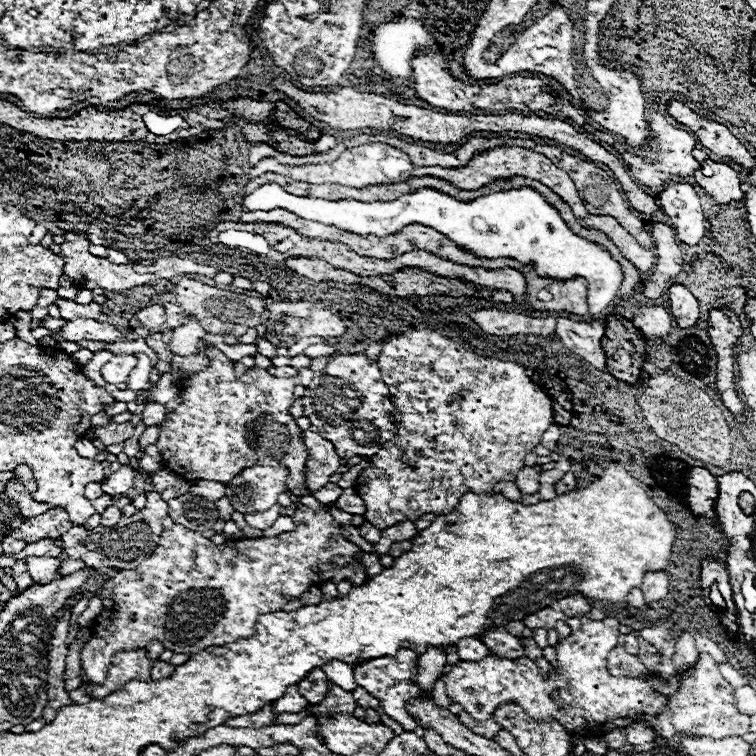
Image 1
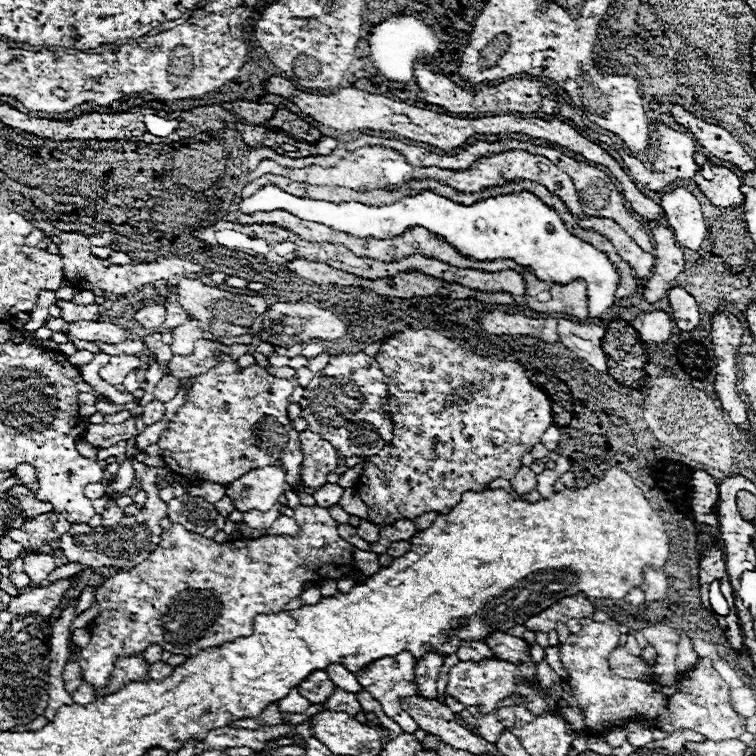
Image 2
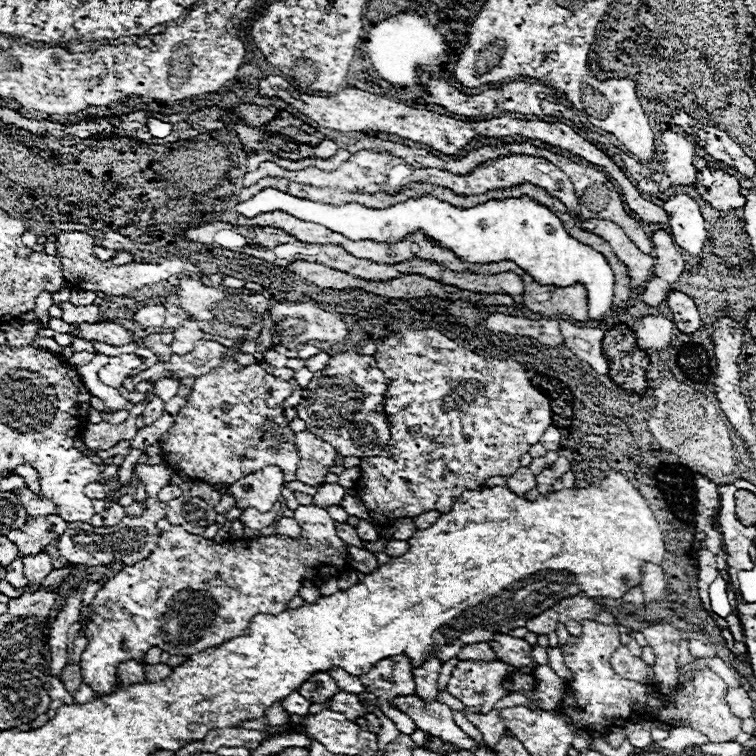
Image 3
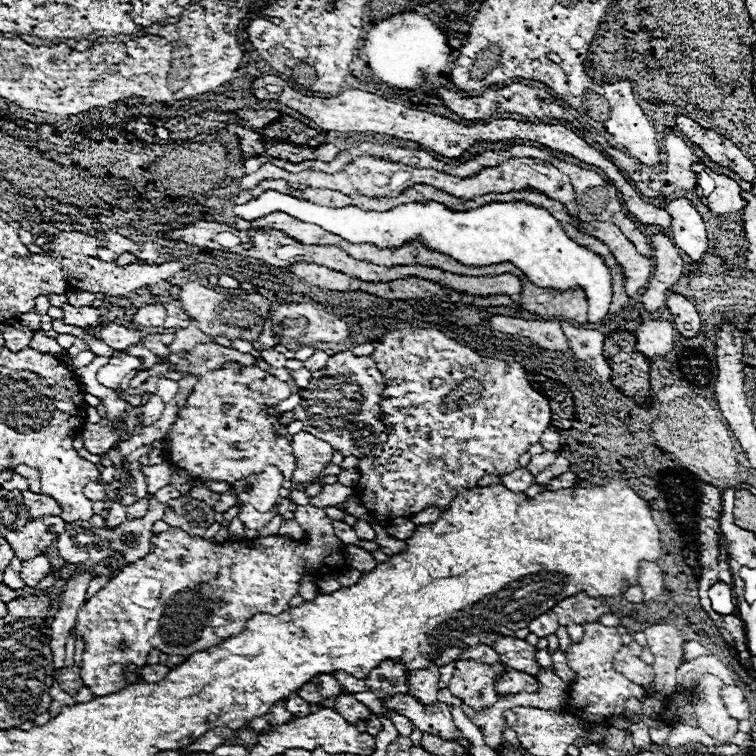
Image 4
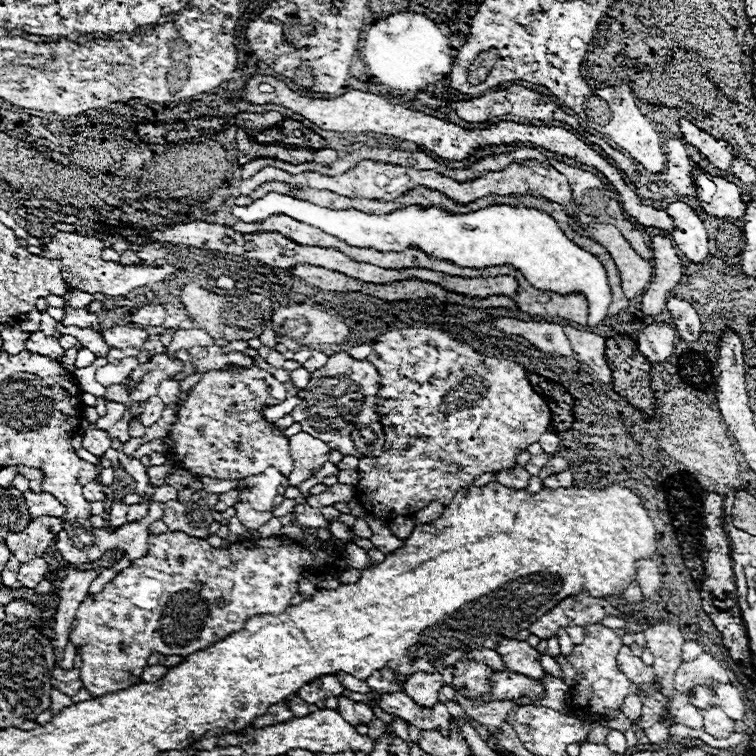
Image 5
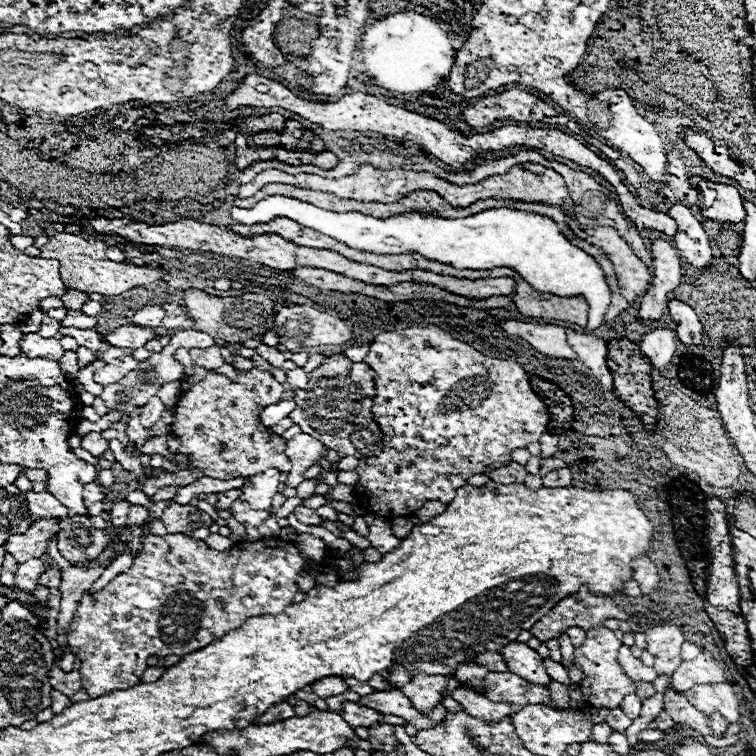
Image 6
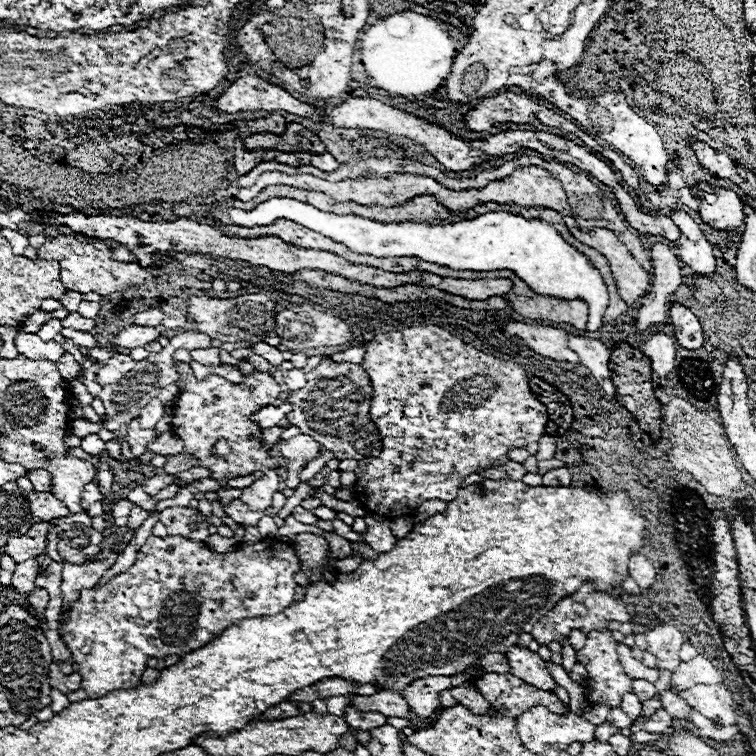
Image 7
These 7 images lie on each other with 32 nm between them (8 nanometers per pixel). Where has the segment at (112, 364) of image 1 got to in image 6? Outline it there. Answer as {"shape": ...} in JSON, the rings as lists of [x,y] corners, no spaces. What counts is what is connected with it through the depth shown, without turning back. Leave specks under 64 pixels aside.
{"shape":[[[124,356],[124,358],[116,358],[112,362],[108,362],[106,366],[96,370],[96,382],[102,386],[108,384],[116,384],[120,382],[130,370],[134,370],[138,366],[138,360],[132,356]]]}

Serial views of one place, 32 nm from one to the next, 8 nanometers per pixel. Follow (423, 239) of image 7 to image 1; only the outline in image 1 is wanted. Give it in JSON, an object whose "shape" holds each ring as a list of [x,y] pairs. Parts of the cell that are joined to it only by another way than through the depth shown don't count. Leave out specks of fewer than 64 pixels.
{"shape":[[[268,182],[256,188],[252,194],[248,194],[242,206],[244,210],[288,208],[290,212],[296,212],[296,216],[304,216],[306,220],[332,224],[362,236],[366,234],[388,236],[408,224],[424,224],[436,228],[438,232],[444,232],[444,236],[448,236],[462,248],[476,252],[478,256],[532,262],[536,270],[540,270],[540,276],[550,276],[556,280],[568,280],[572,276],[586,278],[588,308],[590,314],[594,316],[612,304],[622,284],[622,268],[610,256],[610,252],[598,246],[596,242],[576,236],[566,226],[560,212],[530,186],[522,186],[518,190],[492,192],[470,202],[442,194],[434,188],[418,188],[390,202],[360,202],[360,200],[324,200],[312,196],[294,196],[286,192],[280,184]]]}

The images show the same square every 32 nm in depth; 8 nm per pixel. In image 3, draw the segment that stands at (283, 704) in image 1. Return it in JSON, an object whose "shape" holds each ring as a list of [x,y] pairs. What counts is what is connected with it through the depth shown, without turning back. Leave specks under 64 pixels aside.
{"shape":[[[296,690],[294,692],[290,692],[284,700],[280,700],[282,702],[282,708],[288,712],[288,714],[300,714],[300,716],[304,716],[304,714],[308,714],[308,708],[310,708],[310,702],[306,700],[306,698],[302,698]]]}

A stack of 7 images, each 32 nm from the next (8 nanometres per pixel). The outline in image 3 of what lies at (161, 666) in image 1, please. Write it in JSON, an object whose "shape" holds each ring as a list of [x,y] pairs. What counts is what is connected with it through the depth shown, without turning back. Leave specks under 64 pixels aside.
{"shape":[[[148,664],[148,668],[144,668],[144,670],[146,670],[146,680],[152,680],[152,682],[164,680],[172,672],[172,668],[168,664]]]}

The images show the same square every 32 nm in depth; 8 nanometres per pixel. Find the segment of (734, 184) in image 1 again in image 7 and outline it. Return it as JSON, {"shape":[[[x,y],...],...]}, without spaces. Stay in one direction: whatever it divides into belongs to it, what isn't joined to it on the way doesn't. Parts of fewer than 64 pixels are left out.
{"shape":[[[716,188],[716,202],[700,206],[700,218],[718,230],[736,230],[742,226],[742,200],[732,188]]]}

